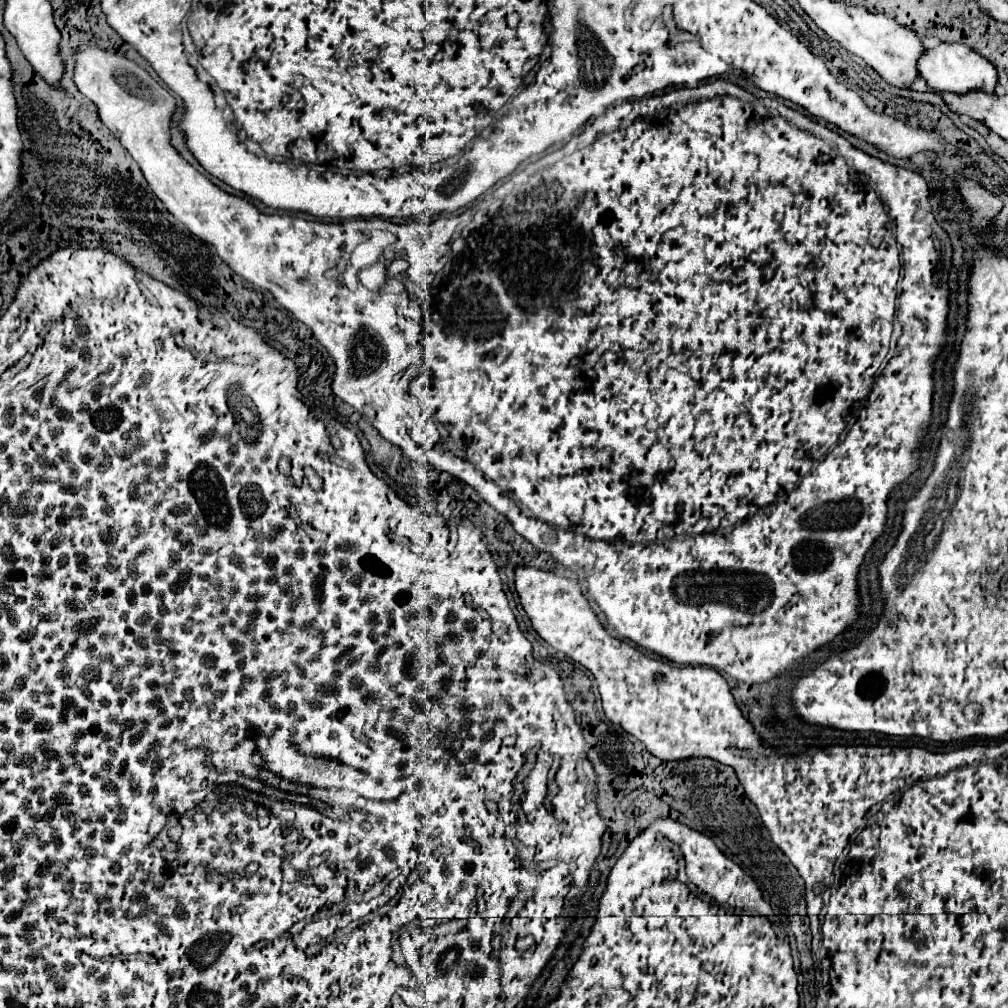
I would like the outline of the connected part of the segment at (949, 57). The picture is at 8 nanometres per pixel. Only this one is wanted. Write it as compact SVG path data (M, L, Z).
M940 44L934 50L928 50L920 60L918 60L918 70L920 76L928 82L928 86L936 92L956 92L956 94L964 94L964 92L994 92L996 88L996 80L998 80L998 72L996 68L982 58L980 54L976 54L974 50L970 50L964 44Z

